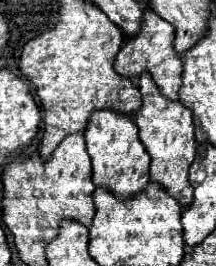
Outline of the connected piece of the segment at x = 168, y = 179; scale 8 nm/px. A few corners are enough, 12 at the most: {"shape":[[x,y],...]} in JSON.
{"shape":[[147,72],[133,120],[149,178],[183,208],[193,202],[193,114],[165,100]]}

